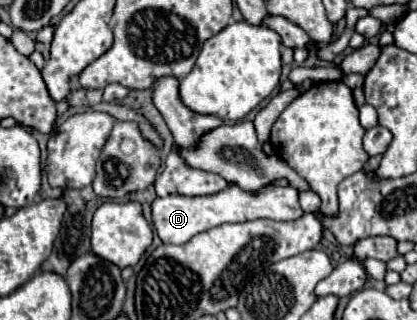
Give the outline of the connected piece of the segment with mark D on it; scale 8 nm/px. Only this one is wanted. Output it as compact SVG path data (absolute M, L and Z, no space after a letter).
M239 186L225 188L211 196L165 196L155 198L151 202L151 224L165 244L185 244L193 236L207 232L221 224L235 224L235 222L247 222L257 218L269 218L269 220L297 220L303 216L303 210L299 206L299 192L293 186L281 188L281 186L265 186L265 190L259 190L259 194L249 194L241 190Z

